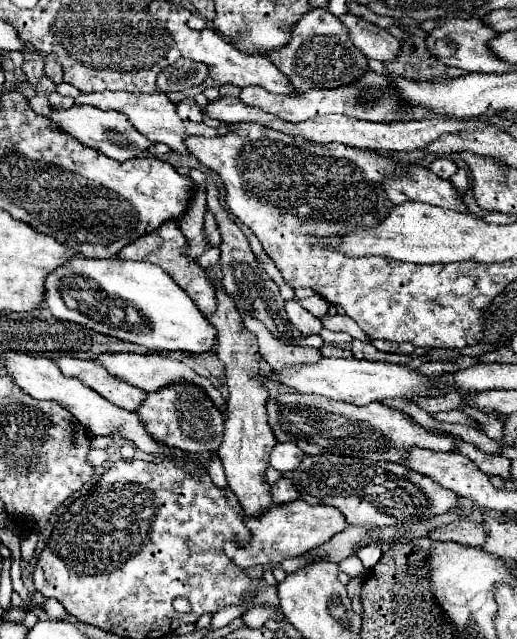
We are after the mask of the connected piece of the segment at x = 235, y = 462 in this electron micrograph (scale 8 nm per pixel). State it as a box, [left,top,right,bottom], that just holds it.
[204,269,276,515]

